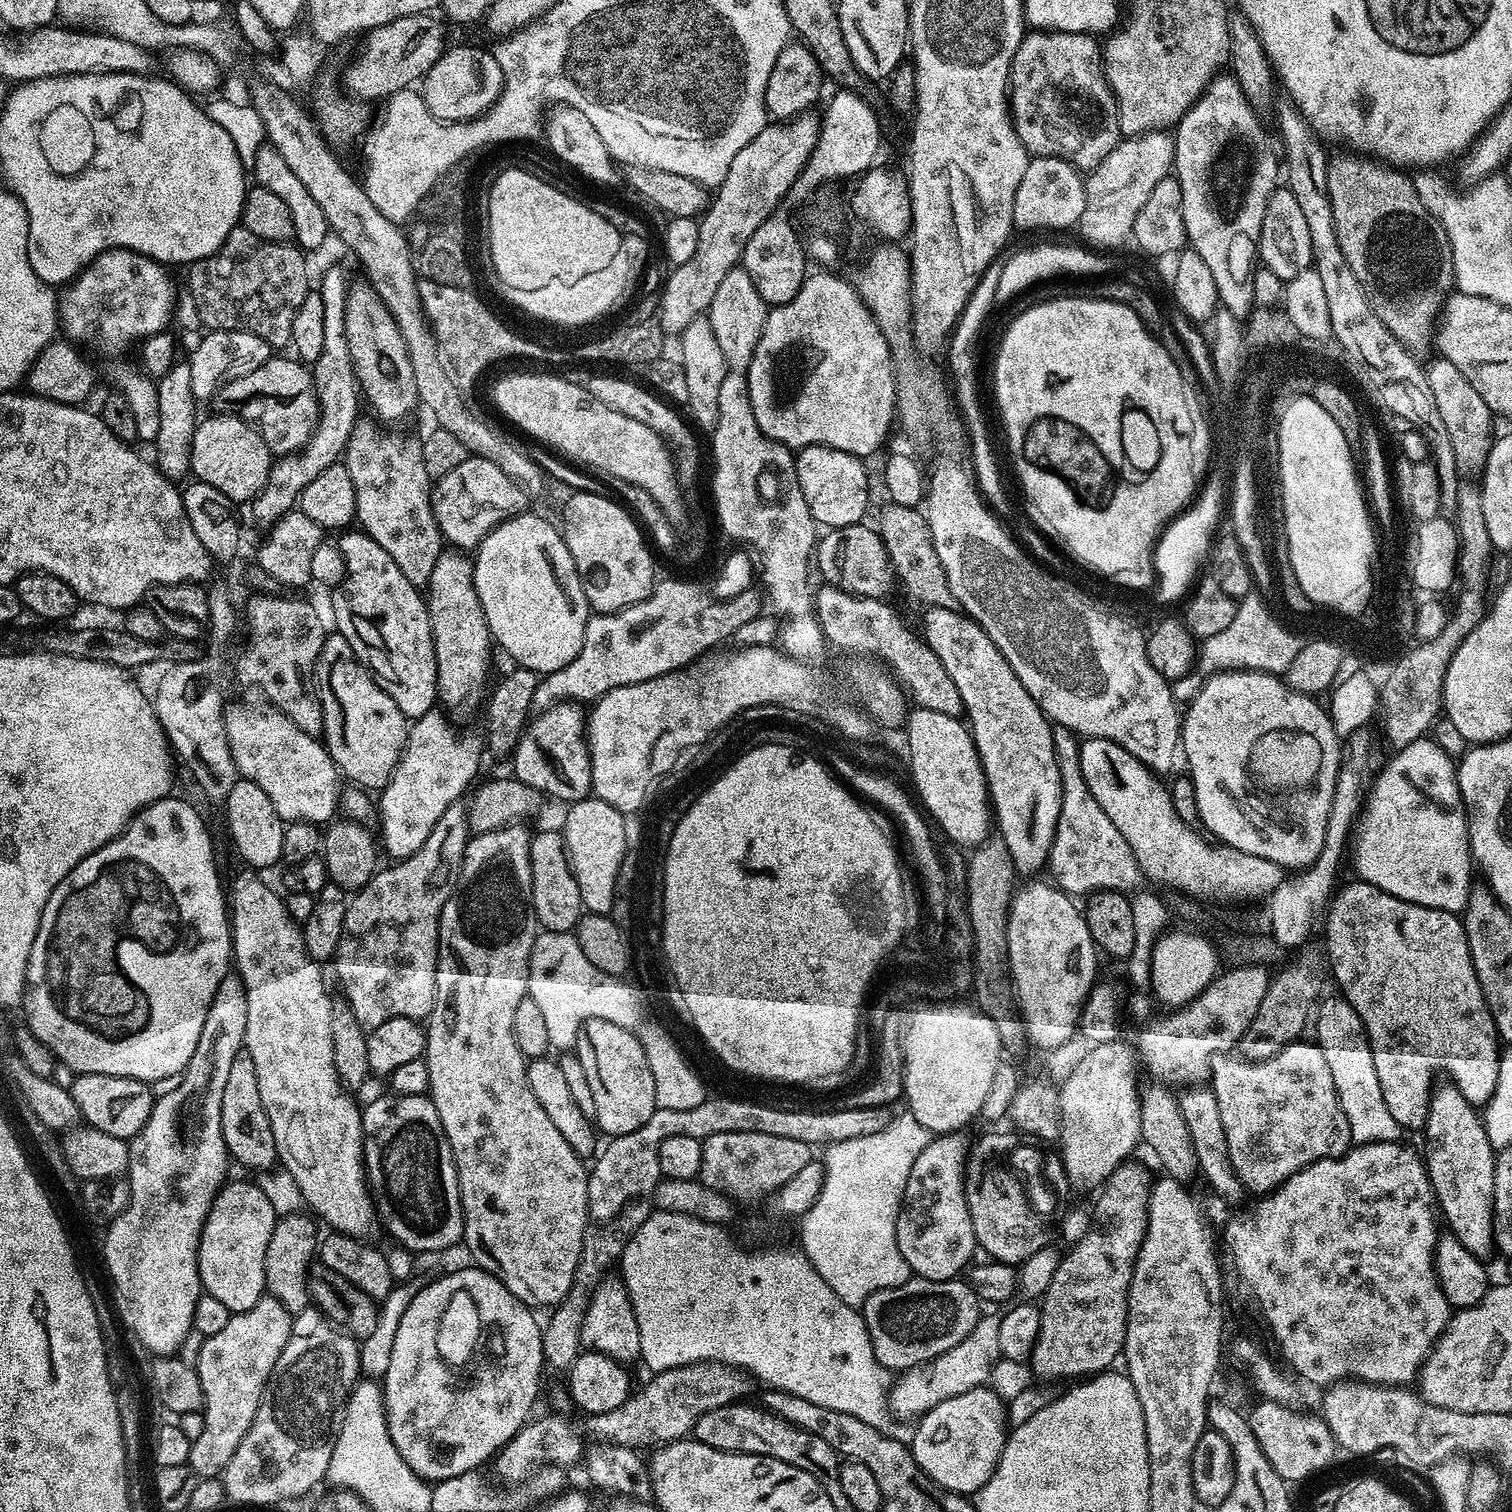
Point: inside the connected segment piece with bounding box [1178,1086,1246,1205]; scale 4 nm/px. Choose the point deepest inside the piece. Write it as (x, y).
(1199, 1106)

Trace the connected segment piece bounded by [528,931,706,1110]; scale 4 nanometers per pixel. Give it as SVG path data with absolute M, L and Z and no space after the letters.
M541 931L537 935L528 963L528 996L540 1007L550 1033L552 1048L575 1049L576 1035L581 1024L590 1018L606 1018L606 1022L614 1022L614 1026L638 1033L640 1043L646 1046L656 1083L657 1108L691 1110L701 1105L706 1099L706 1092L699 1074L688 1065L682 1048L669 1043L659 1027L649 1023L640 1028L644 1012L631 986L624 982L621 977L598 970L598 966L594 966L594 962L582 954L582 946L578 946L572 932Z

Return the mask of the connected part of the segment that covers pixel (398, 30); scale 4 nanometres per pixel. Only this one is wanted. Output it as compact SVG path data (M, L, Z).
M425 14L423 16L407 16L406 18L394 18L394 22L380 24L376 28L369 28L363 33L360 49L356 57L348 64L344 72L344 84L347 95L365 102L372 100L383 101L389 96L403 93L403 88L408 88L412 83L423 81L424 75L438 62L438 58L444 53L446 41L444 41L444 28L435 20L435 15Z

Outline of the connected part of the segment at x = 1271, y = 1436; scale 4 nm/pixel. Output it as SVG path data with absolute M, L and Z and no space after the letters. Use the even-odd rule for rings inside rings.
M1266 1399L1256 1403L1252 1412L1247 1413L1250 1430L1254 1430L1254 1438L1258 1438L1262 1454L1270 1458L1270 1466L1274 1466L1274 1470L1278 1470L1286 1482L1304 1480L1322 1471L1338 1455L1336 1440L1330 1434L1323 1415L1311 1416L1308 1412L1295 1412L1298 1411L1295 1407Z

